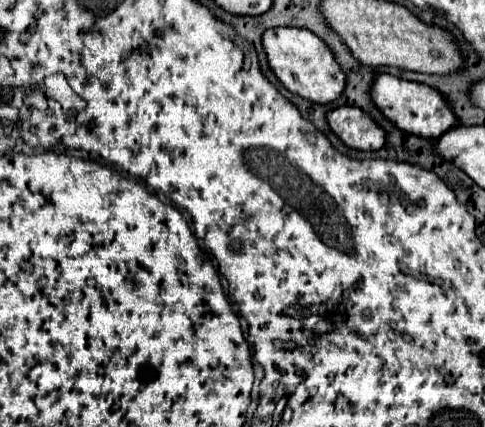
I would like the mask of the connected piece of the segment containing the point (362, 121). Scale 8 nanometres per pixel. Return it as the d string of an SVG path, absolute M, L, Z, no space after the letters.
M337 107L325 115L329 129L343 145L357 151L377 151L385 145L385 131L357 107Z

